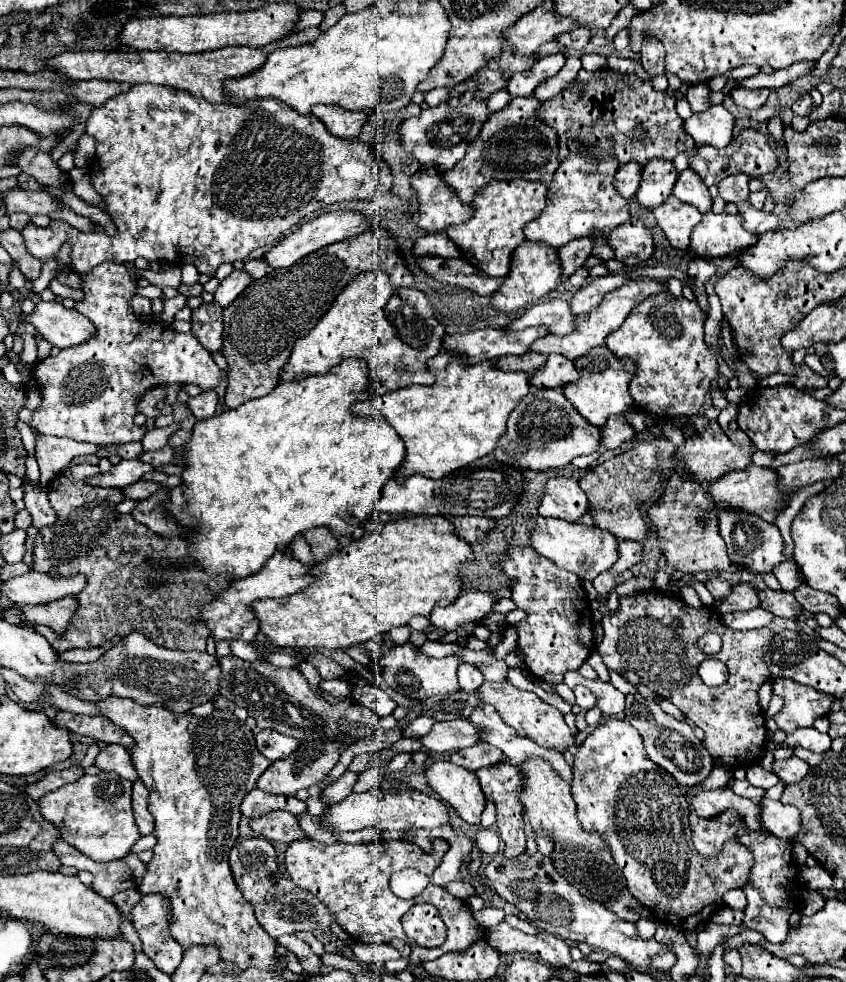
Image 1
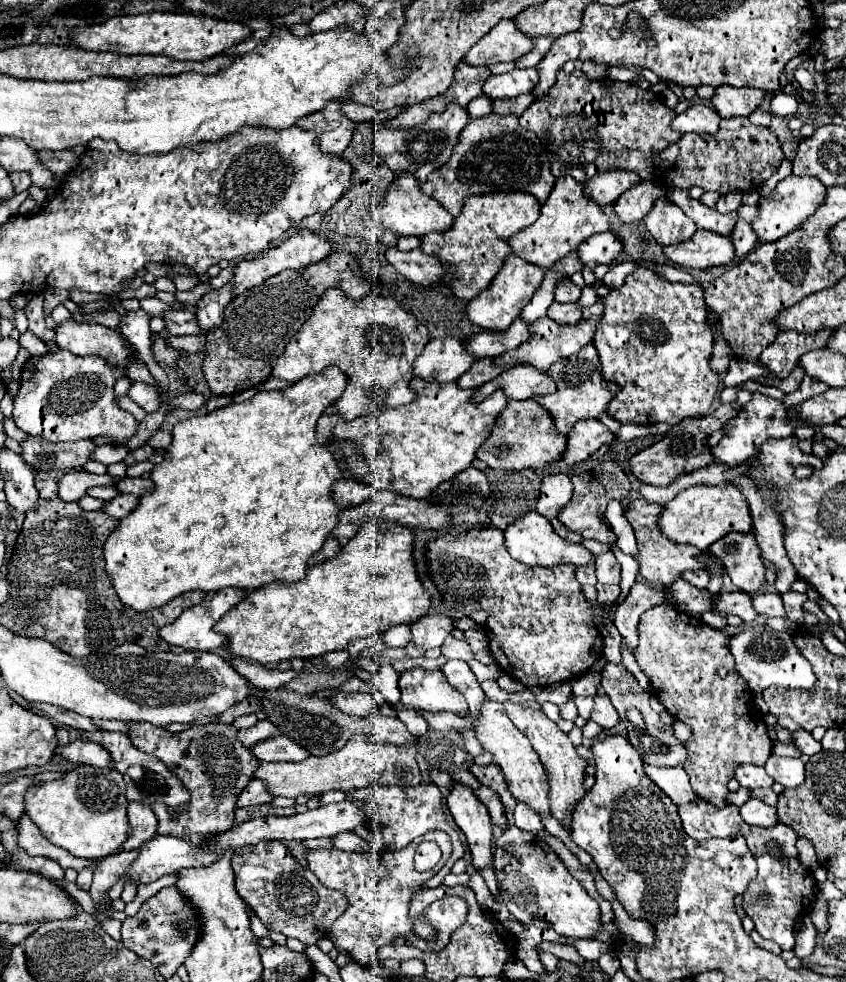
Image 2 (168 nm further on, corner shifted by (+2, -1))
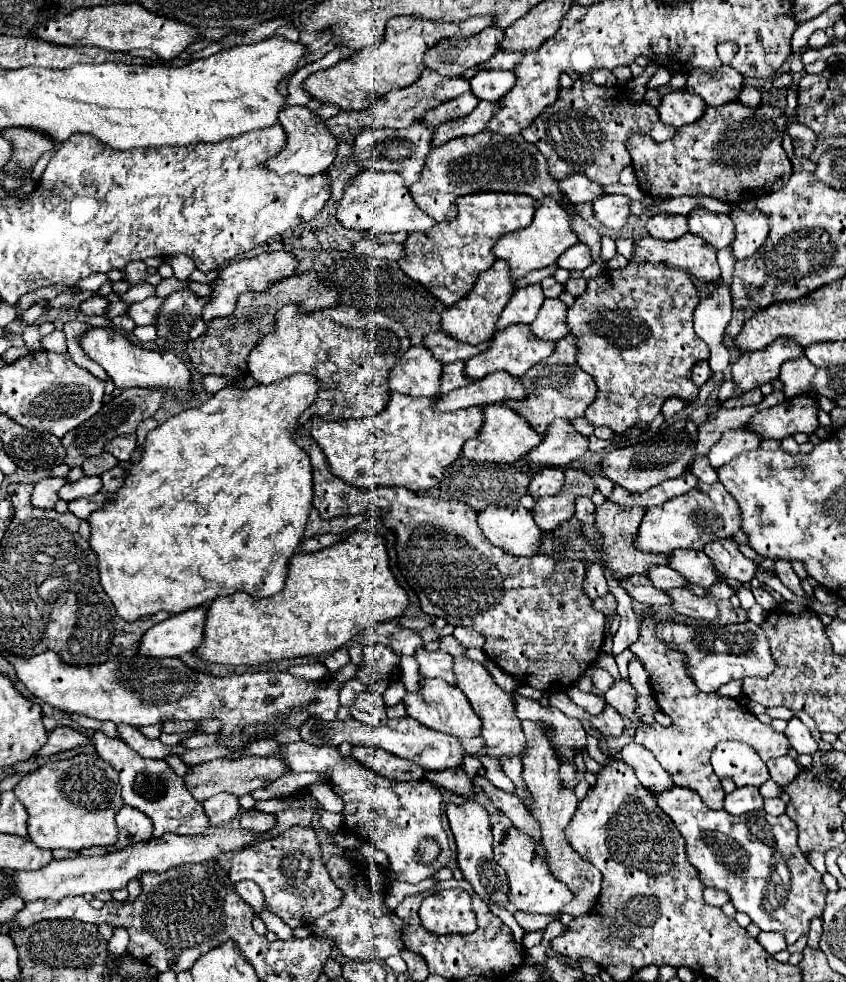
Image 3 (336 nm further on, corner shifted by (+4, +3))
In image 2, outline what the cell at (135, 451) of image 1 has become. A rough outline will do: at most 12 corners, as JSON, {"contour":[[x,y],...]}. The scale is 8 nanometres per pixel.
{"contour":[[92,440],[22,442],[32,470],[78,470],[98,448]]}

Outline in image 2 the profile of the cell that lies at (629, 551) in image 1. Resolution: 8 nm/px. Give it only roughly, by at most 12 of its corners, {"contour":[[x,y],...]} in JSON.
{"contour":[[612,550],[596,560],[602,584],[620,582],[620,564]]}

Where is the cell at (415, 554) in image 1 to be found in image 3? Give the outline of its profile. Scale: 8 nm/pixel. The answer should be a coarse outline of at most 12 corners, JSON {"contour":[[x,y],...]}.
{"contour":[[384,540],[288,560],[284,590],[206,604],[222,666],[320,656],[398,618]]}

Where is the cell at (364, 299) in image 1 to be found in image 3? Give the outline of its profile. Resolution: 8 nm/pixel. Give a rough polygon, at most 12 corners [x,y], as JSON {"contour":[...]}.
{"contour":[[334,306],[280,308],[248,372],[320,382],[300,414],[346,420],[386,408],[406,354],[402,324]]}

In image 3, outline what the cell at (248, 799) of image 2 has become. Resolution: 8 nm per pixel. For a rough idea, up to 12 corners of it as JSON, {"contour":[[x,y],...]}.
{"contour":[[222,792],[204,800],[212,826],[224,826],[238,816],[236,796]]}

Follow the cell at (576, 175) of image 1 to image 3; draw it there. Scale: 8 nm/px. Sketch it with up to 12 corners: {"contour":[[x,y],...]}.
{"contour":[[546,198],[530,226],[496,242],[512,280],[554,264],[578,240]]}

